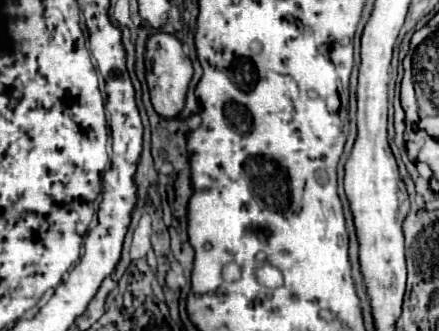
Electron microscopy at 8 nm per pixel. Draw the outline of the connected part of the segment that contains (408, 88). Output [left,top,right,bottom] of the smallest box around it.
[401,53,419,120]

